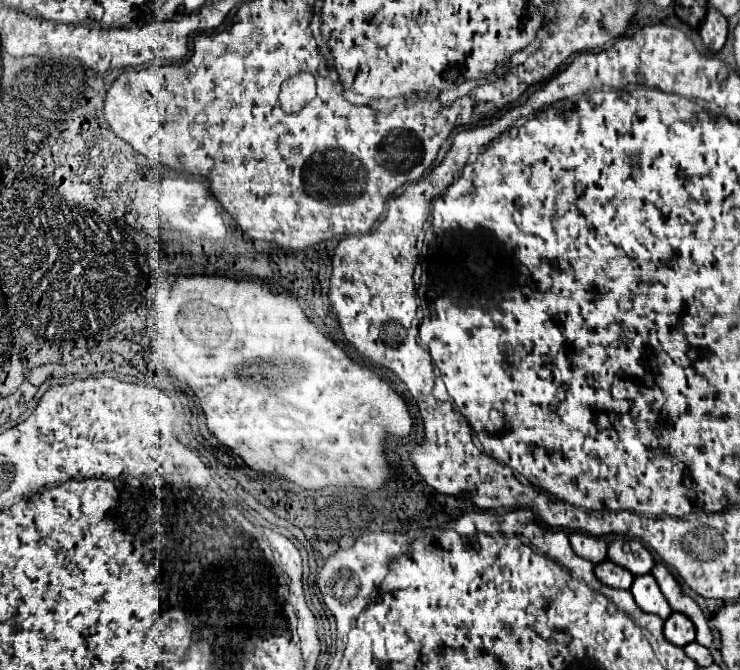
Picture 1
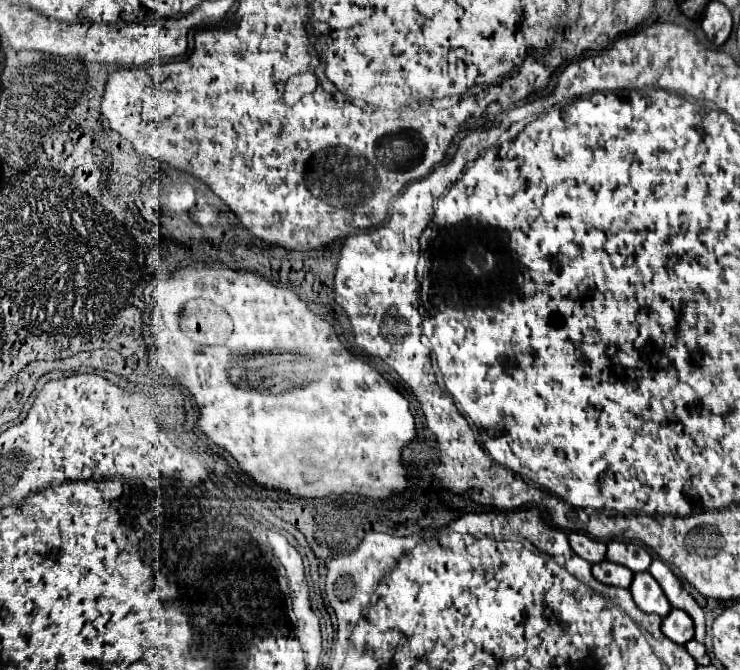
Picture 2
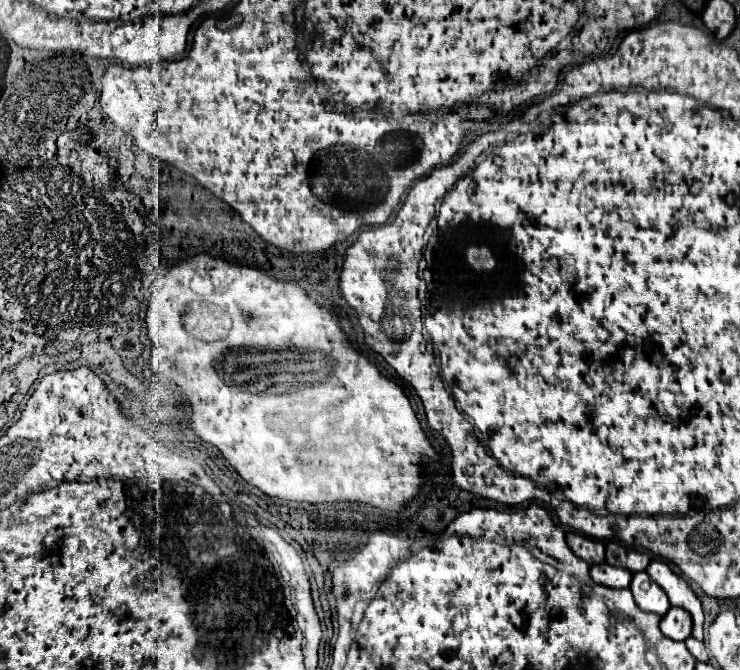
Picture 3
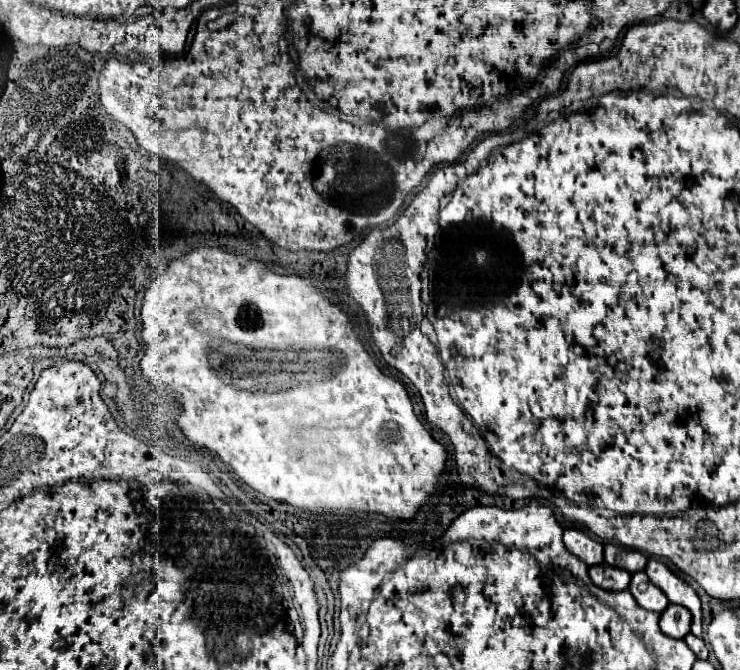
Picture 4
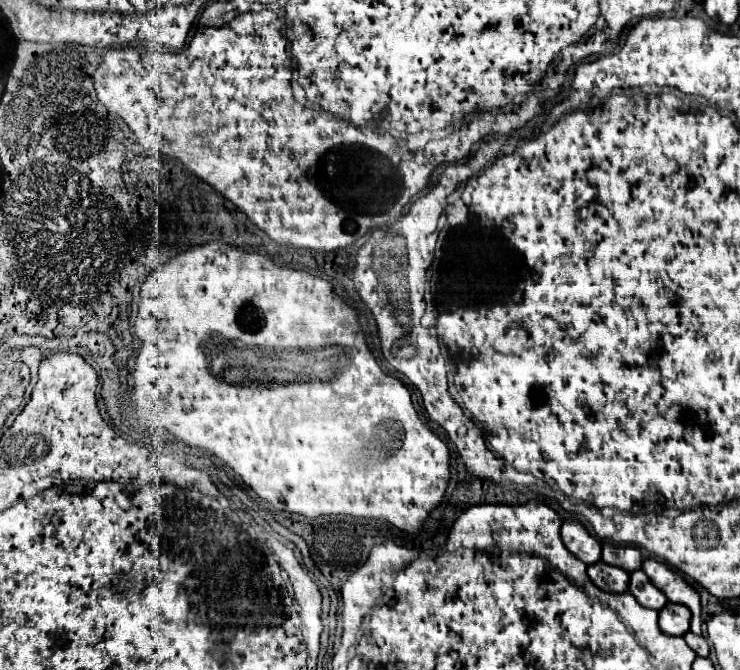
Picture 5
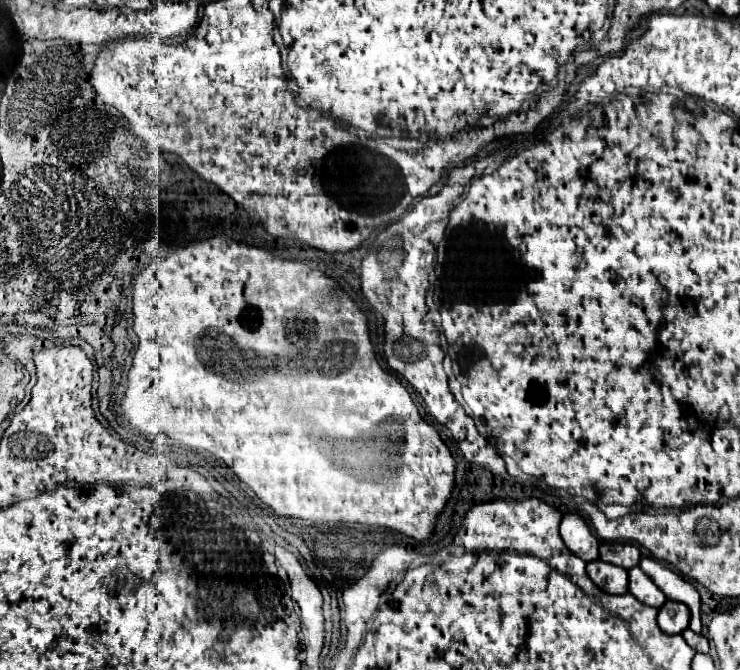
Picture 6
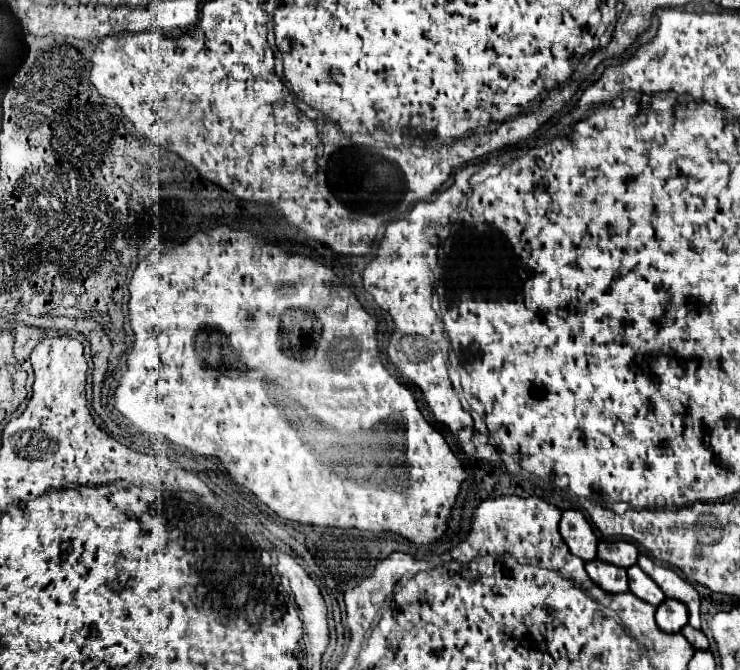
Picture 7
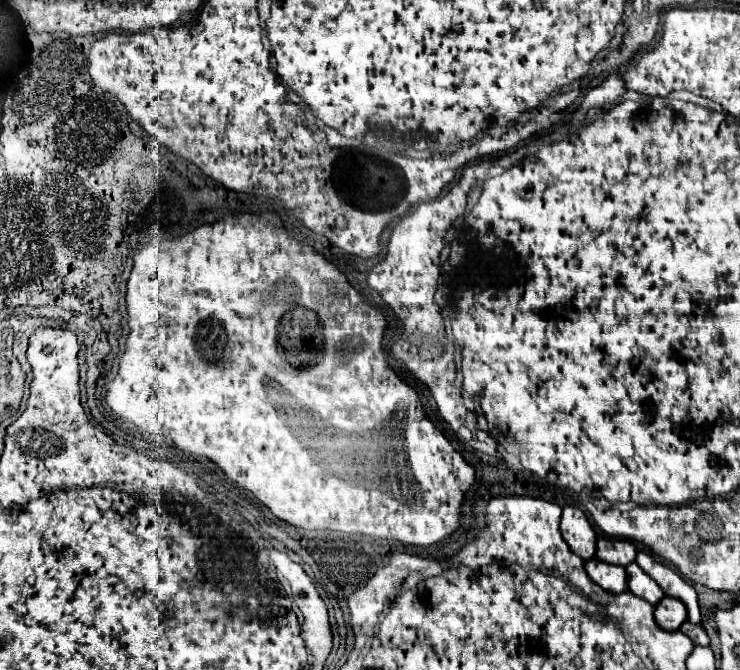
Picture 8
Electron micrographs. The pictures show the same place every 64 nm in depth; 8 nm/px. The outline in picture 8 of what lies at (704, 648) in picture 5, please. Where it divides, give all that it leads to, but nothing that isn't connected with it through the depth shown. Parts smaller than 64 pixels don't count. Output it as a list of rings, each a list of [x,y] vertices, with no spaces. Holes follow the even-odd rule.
[[[684,622],[682,626],[680,626],[680,632],[684,632],[694,644],[698,644],[698,646],[708,646],[710,644],[710,638],[708,638],[708,634],[704,632],[704,628],[700,626],[700,624],[696,624],[696,626],[692,626],[692,622]]]

